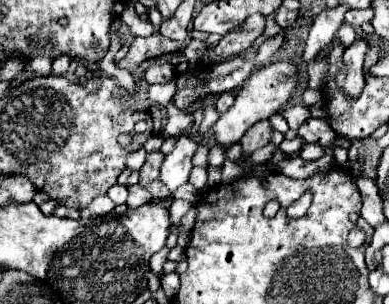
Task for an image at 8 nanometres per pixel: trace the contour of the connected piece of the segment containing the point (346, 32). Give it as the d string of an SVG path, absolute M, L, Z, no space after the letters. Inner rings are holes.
M343 23L339 29L337 29L337 33L335 33L335 39L339 39L339 43L347 49L353 41L355 41L355 29L353 27L349 27L347 23Z

